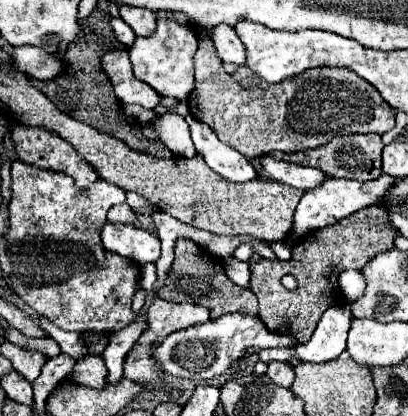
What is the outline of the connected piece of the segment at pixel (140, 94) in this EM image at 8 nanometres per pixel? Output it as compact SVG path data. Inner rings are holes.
M110 50L108 54L104 54L102 68L110 76L118 100L122 100L124 104L138 104L144 108L158 106L160 96L146 82L136 80L126 50Z

